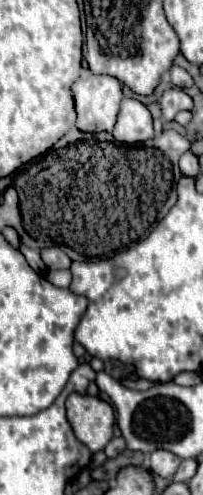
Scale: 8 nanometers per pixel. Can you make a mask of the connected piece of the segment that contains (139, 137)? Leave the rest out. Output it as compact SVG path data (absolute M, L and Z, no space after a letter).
M124 99L114 127L114 139L120 143L142 143L154 137L152 115L138 99Z

